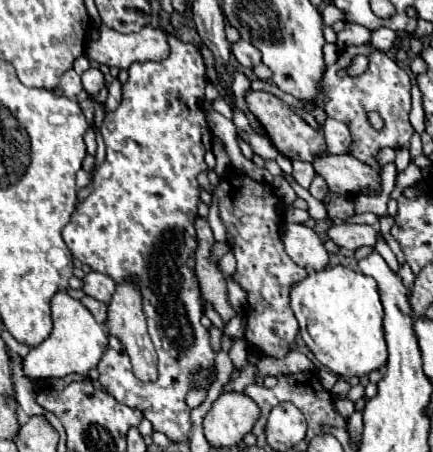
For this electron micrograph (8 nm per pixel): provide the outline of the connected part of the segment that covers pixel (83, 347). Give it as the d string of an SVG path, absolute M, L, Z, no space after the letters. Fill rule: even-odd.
M67 290L57 292L51 300L53 310L53 332L39 346L31 348L23 358L25 376L31 380L47 380L47 378L63 378L67 374L87 374L91 368L99 364L103 358L103 350L107 348L107 332L99 322L95 322L93 314L81 304L81 300L69 296Z

